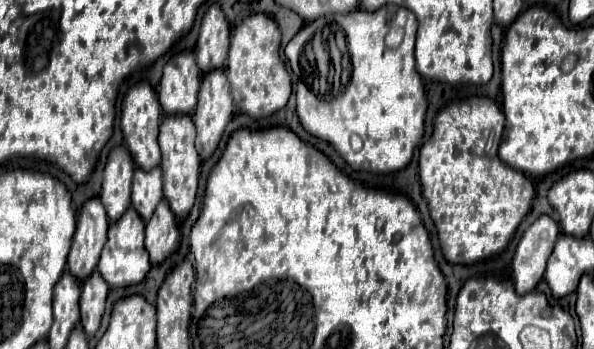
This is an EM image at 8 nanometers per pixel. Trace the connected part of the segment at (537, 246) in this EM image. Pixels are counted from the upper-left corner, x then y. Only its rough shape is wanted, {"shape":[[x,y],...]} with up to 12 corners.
{"shape":[[548,215],[526,229],[512,259],[518,295],[540,283],[558,235]]}

